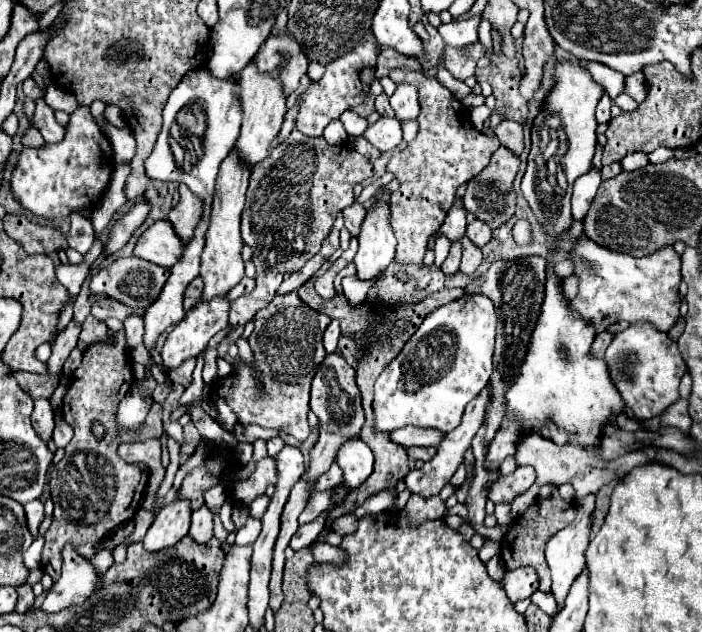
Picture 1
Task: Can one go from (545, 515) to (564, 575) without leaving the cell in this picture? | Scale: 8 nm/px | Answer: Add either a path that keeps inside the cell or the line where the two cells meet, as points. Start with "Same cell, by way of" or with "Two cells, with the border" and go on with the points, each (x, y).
Two cells, with the border (550, 592), (551, 572), (546, 562), (545, 547), (547, 541), (556, 532), (563, 530), (575, 520), (578, 507), (576, 501)

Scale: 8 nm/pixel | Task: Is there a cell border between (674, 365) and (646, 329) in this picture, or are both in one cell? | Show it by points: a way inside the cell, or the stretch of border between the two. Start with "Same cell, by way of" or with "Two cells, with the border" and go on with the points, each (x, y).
Same cell, by way of (654, 350)

